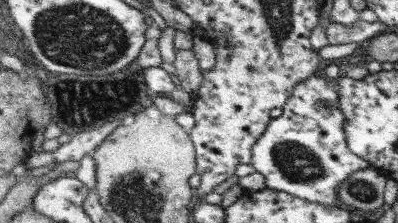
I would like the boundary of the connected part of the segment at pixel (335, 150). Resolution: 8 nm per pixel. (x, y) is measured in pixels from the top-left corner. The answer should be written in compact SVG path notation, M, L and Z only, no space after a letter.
M321 72L310 76L295 87L295 92L282 109L283 114L271 121L267 131L264 132L253 150L252 165L267 177L268 188L291 193L308 201L323 203L328 207L346 207L338 195L339 185L356 171L372 167L364 158L352 153L349 148L345 132L347 119L340 107L342 106L340 106L339 89L336 83L322 75Z

